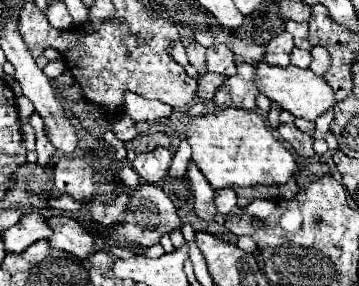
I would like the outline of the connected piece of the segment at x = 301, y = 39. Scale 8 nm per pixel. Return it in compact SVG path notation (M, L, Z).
M287 22L287 32L293 34L295 38L295 46L297 48L303 48L303 50L311 50L311 44L307 40L307 22L303 24L297 24L297 22Z

